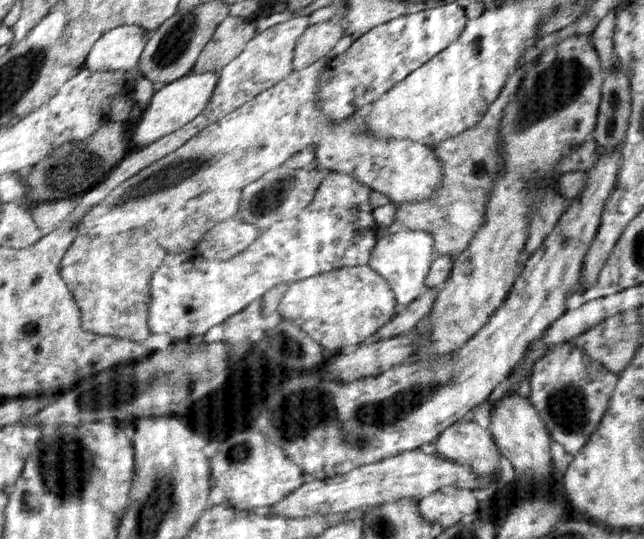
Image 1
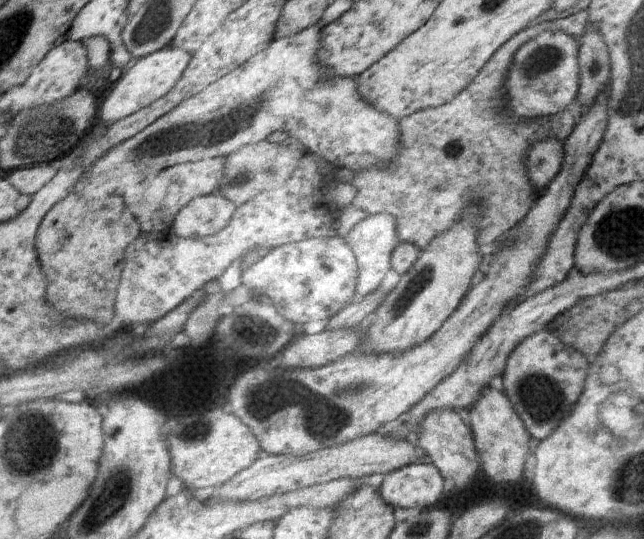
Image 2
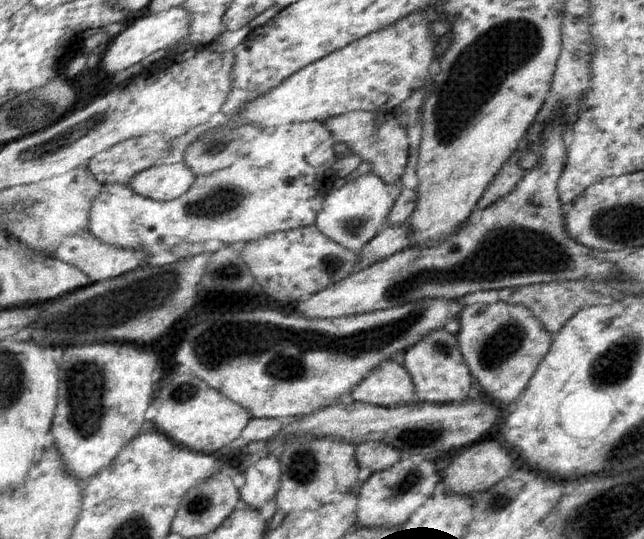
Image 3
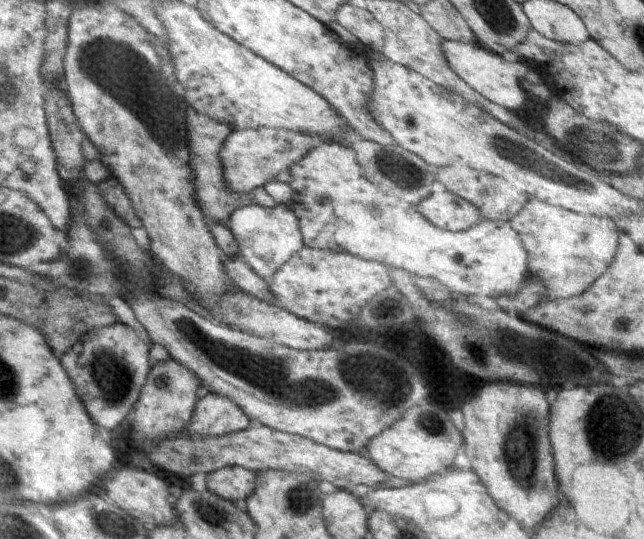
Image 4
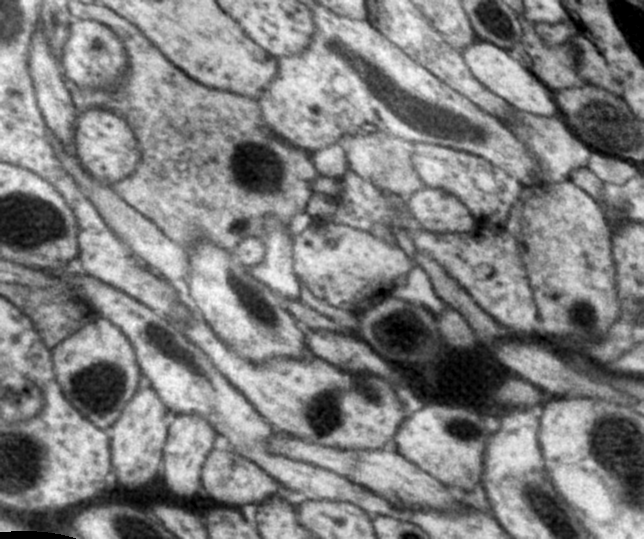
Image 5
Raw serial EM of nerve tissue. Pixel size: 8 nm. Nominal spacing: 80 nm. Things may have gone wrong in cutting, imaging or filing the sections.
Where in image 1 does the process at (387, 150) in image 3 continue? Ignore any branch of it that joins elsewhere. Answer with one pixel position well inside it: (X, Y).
(261, 136)

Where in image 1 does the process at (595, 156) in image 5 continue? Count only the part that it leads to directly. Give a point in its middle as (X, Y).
(52, 215)

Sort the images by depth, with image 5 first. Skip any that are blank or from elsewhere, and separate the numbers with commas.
5, 2, 1, 4, 3

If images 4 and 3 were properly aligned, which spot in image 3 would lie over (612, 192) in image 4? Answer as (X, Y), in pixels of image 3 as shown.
(6, 157)

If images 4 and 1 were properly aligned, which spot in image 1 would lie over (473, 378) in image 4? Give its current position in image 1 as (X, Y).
(202, 405)

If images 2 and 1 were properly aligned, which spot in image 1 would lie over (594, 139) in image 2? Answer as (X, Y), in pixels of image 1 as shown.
(620, 155)

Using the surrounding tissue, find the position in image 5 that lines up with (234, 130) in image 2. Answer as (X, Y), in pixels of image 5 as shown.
(415, 122)

